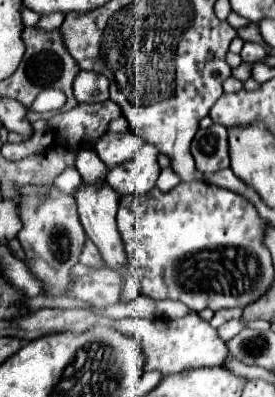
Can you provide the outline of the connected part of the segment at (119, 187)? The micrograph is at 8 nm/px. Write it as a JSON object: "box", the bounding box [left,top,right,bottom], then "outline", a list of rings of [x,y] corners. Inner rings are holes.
{"box":[107,142,161,196],"outline":[[[145,142],[131,160],[107,172],[107,182],[121,196],[149,192],[155,186],[161,172],[157,156],[159,156],[159,150],[153,144]]]}

